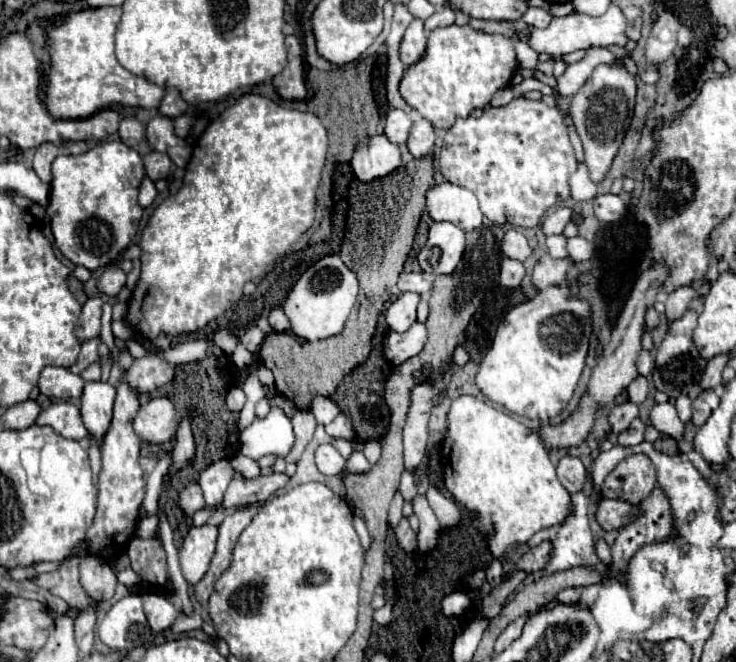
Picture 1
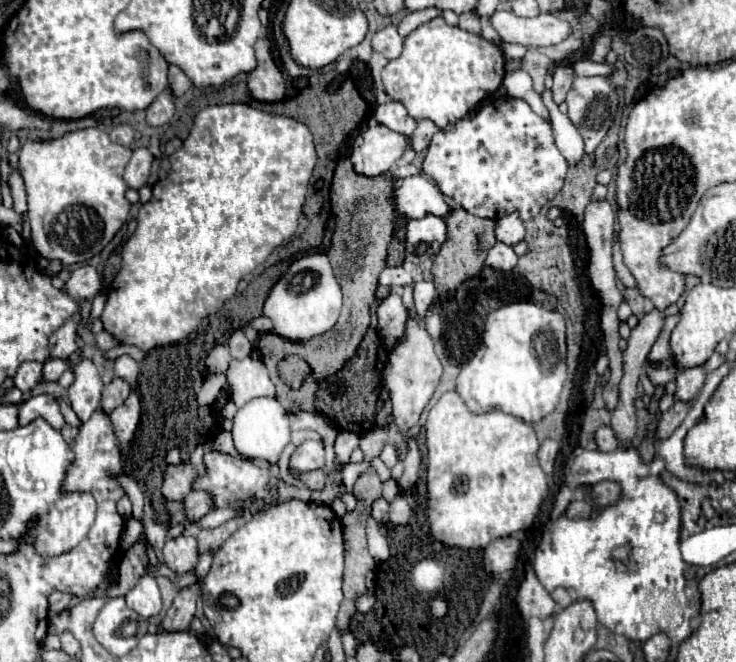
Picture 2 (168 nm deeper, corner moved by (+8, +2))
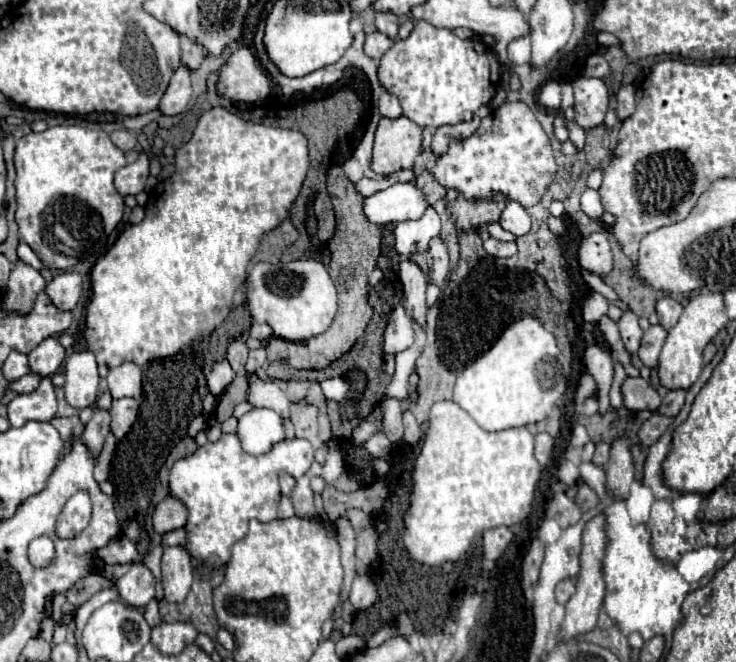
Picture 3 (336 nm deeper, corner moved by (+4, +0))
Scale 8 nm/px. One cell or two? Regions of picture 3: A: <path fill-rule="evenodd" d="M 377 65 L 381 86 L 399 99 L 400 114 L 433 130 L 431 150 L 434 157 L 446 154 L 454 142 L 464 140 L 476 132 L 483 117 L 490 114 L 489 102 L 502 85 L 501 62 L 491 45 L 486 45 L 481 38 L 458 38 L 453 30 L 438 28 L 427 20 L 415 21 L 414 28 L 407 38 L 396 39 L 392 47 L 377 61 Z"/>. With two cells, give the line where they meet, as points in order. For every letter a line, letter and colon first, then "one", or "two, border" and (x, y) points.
A: two, border (488, 105), (482, 106), (468, 120), (439, 125), (433, 130)

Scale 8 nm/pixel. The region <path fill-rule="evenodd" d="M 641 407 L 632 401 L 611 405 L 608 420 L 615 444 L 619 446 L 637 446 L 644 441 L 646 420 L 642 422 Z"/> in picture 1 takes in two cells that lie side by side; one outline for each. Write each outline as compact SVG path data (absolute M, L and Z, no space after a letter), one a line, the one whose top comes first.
M632 401L611 405L607 418L612 436L615 437L620 432L626 430L636 417L641 416L638 410L641 410L641 407Z
M642 416L636 417L630 426L620 434L615 436L615 444L619 446L637 446L644 441L645 429L647 428L646 420L642 422Z

